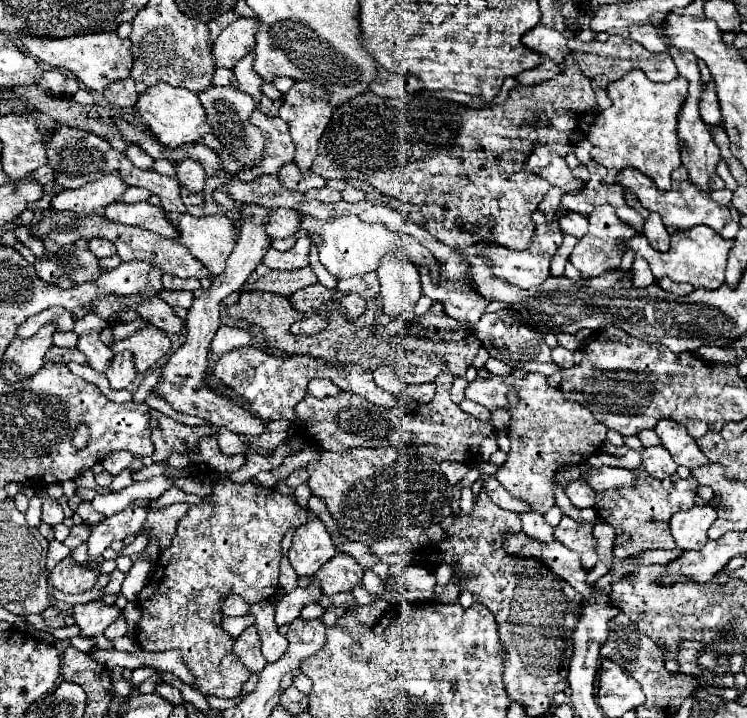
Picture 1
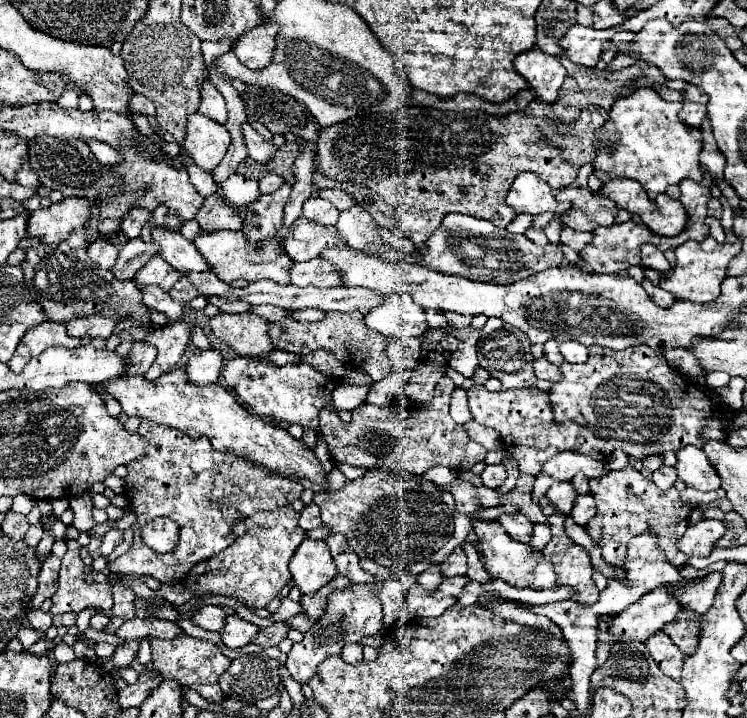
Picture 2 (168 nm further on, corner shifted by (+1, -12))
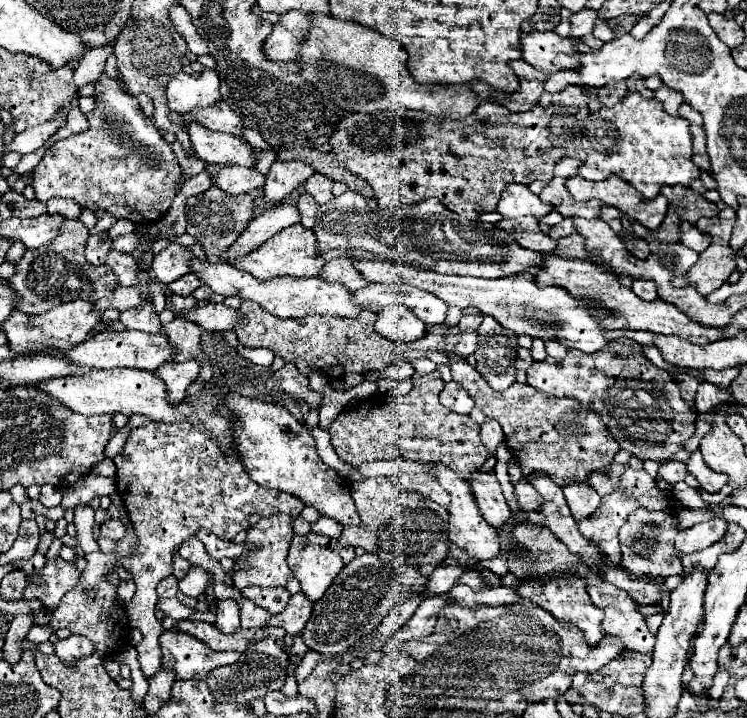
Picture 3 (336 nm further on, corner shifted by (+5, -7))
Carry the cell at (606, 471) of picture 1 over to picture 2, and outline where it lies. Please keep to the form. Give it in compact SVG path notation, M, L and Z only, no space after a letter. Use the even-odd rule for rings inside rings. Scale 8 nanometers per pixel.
M559 482L559 484L553 484L549 490L547 490L547 500L549 504L553 504L561 514L569 514L571 508L573 508L573 500L577 498L577 492L573 490L571 482Z

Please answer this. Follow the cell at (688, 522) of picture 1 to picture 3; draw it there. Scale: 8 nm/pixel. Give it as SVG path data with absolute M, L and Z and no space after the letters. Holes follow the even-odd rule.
M713 519L705 523L697 523L685 531L679 531L675 537L675 549L683 555L701 551L715 541L719 541L727 531L727 523L723 519Z

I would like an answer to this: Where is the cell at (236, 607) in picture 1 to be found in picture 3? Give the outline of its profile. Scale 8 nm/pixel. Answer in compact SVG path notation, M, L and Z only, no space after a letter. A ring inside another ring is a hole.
M173 597L173 599L163 599L163 601L159 601L157 607L163 611L165 617L171 617L171 619L177 619L177 621L179 621L179 619L189 619L189 615L193 613L191 607L179 603L175 597Z

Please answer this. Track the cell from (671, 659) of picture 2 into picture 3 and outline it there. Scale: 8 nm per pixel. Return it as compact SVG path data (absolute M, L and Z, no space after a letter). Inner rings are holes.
M599 583L587 587L591 601L605 611L605 619L601 623L603 633L619 637L625 649L633 649L643 655L653 655L655 635L649 631L647 619L637 611L633 599L611 583Z

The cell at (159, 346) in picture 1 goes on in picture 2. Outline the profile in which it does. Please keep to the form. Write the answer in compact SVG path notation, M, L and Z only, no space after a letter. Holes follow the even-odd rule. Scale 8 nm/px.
M175 322L163 328L155 328L145 340L149 340L149 344L157 346L157 358L153 362L153 366L147 370L145 378L147 380L157 380L161 374L169 372L175 368L175 364L179 362L179 358L183 356L187 344L191 338L191 326L185 322Z

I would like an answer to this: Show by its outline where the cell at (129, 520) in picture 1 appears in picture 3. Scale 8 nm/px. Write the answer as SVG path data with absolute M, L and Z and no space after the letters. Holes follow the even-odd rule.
M111 519L111 521L101 525L101 535L107 537L107 539L113 539L113 541L119 541L119 539L125 537L125 527L123 527L121 521Z

